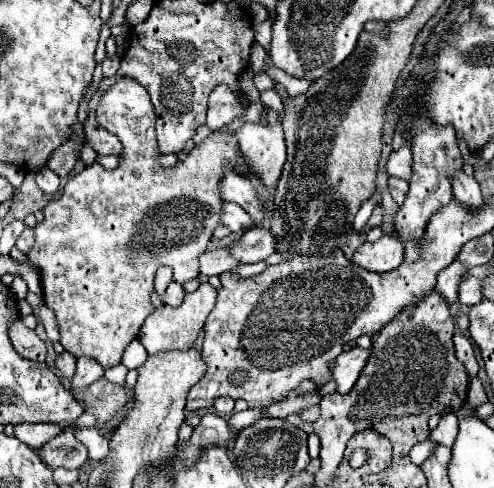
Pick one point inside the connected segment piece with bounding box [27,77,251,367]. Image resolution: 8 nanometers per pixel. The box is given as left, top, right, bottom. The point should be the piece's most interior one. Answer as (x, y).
(97, 250)

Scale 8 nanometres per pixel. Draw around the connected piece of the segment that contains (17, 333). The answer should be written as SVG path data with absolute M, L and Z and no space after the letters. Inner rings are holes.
M21 317L11 323L11 327L9 327L9 339L11 339L15 351L21 357L33 359L33 361L45 361L45 343L35 335L33 329L29 329L29 327L23 325Z

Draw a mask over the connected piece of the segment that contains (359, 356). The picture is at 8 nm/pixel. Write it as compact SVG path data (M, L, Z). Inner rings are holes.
M353 347L347 353L341 353L337 357L337 365L333 369L333 377L337 383L337 393L347 393L349 389L353 389L357 377L361 375L367 359L371 355L371 349L363 349L363 347Z

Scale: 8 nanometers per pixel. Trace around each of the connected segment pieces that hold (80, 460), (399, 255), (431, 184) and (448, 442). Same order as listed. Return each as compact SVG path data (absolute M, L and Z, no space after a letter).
M65 429L53 439L49 439L39 451L39 459L49 467L65 467L65 469L79 469L87 461L87 447L79 443L73 435L73 429Z
M383 235L375 243L363 243L353 255L353 263L367 271L393 271L403 263L403 243L393 235Z
M415 117L411 121L411 133L413 133L413 139L411 139L413 177L409 183L407 199L395 215L395 229L397 229L397 235L401 241L423 237L423 231L425 231L429 217L437 209L449 205L449 201L453 199L451 179L457 173L457 169L463 167L463 159L461 159L461 151L457 147L453 127L437 127L425 117L423 119Z
M447 413L447 415L441 417L437 429L431 431L429 439L435 441L435 443L441 443L445 447L451 447L455 437L457 437L457 431L459 431L459 419L453 413Z

